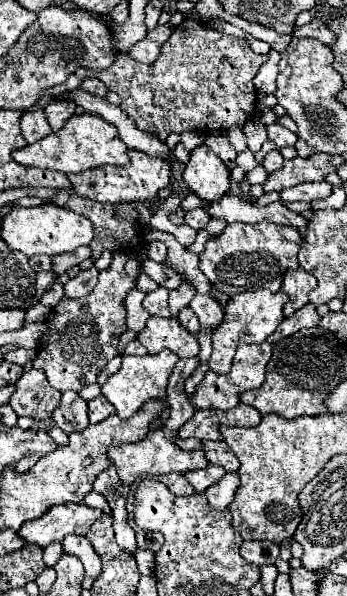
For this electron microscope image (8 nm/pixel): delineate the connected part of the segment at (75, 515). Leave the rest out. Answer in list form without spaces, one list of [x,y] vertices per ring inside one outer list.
[[[85,504],[53,506],[41,518],[25,522],[17,534],[25,544],[45,548],[51,542],[61,542],[69,534],[85,534],[99,516],[101,510],[93,510]]]

